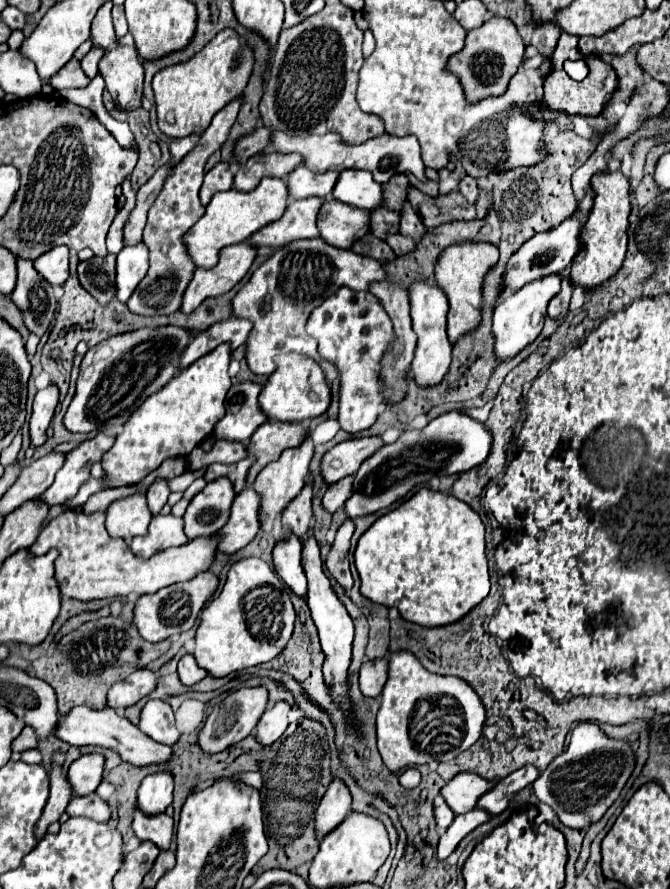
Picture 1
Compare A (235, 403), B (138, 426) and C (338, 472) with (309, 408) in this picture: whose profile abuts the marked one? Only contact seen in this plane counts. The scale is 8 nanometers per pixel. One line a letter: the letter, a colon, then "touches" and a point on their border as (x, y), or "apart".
A: touches (260, 405)
B: apart
C: apart

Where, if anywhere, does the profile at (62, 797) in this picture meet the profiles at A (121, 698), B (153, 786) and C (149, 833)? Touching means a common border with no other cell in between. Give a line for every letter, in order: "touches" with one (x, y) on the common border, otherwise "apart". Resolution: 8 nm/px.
A: apart
B: apart
C: apart

